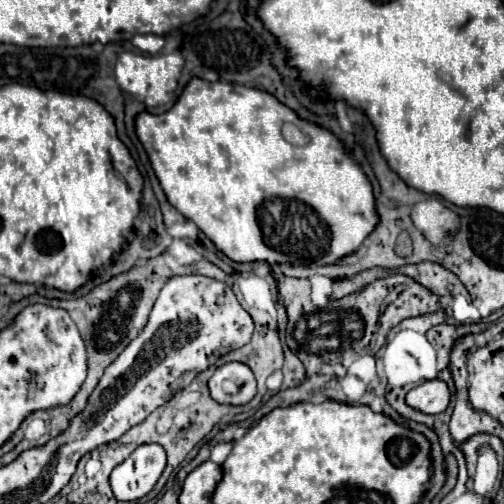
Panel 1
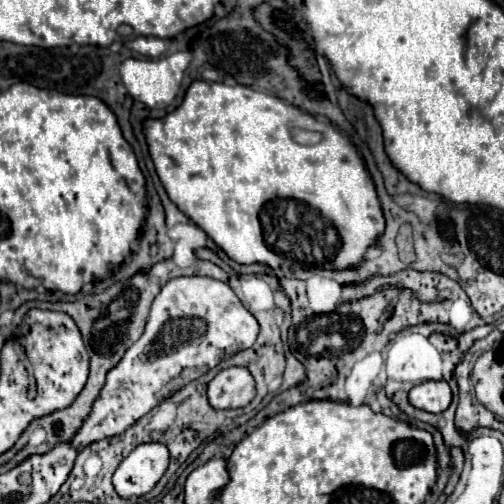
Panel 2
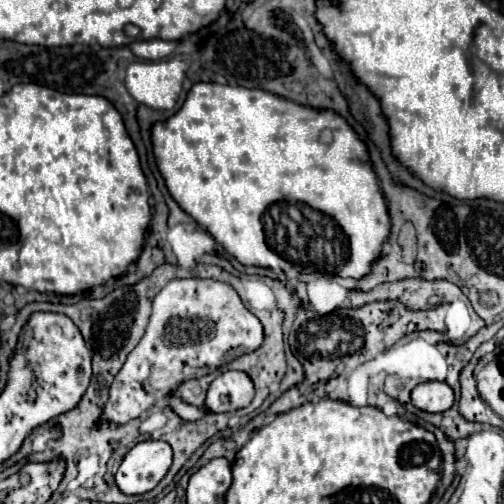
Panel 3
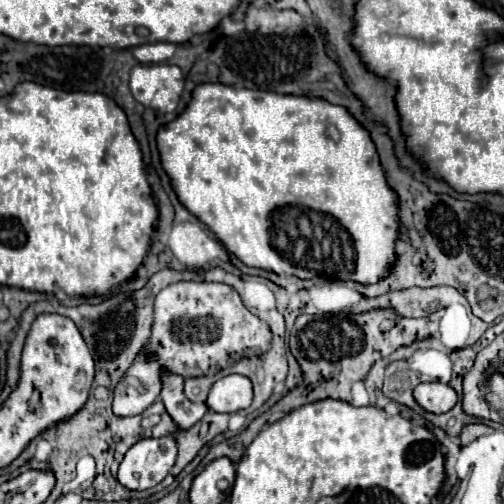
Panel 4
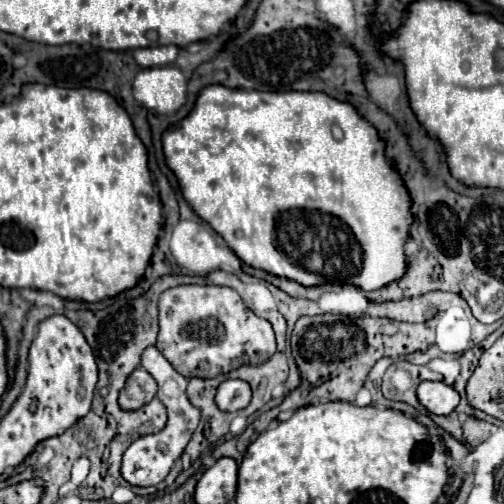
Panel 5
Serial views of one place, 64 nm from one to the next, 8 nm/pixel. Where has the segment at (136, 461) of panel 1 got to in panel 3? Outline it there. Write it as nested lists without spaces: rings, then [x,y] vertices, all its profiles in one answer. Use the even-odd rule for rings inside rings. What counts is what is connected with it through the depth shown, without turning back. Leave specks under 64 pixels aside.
[[[162,440],[138,442],[122,460],[116,484],[124,494],[144,494],[152,490],[172,464],[172,448]]]

